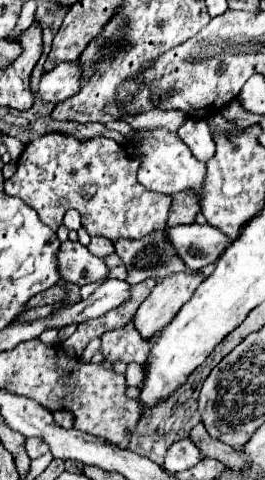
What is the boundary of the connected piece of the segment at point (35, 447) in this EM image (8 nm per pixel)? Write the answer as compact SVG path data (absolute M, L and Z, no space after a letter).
M27 438L25 441L25 449L31 459L37 459L49 451L48 445L37 438Z

